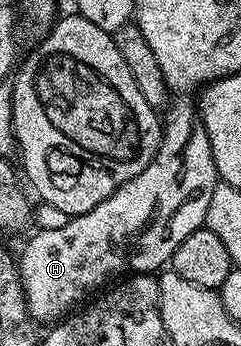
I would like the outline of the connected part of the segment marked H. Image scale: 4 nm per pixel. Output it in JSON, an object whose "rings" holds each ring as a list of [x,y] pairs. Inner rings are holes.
{"rings":[[[189,98],[179,99],[177,106],[175,102],[168,107],[163,118],[159,148],[151,164],[147,164],[147,168],[143,168],[139,176],[127,180],[115,192],[111,192],[107,200],[95,204],[91,212],[72,215],[69,222],[63,224],[63,228],[37,230],[34,233],[34,238],[22,248],[21,258],[19,254],[19,273],[25,303],[35,322],[53,324],[64,319],[74,307],[84,303],[94,292],[100,291],[112,274],[125,276],[130,272],[148,274],[160,271],[172,259],[175,248],[179,248],[179,244],[183,244],[183,240],[187,240],[191,232],[204,227],[207,204],[211,200],[211,192],[215,192],[219,179],[209,141],[204,130],[198,126],[194,99],[193,102]]]}

